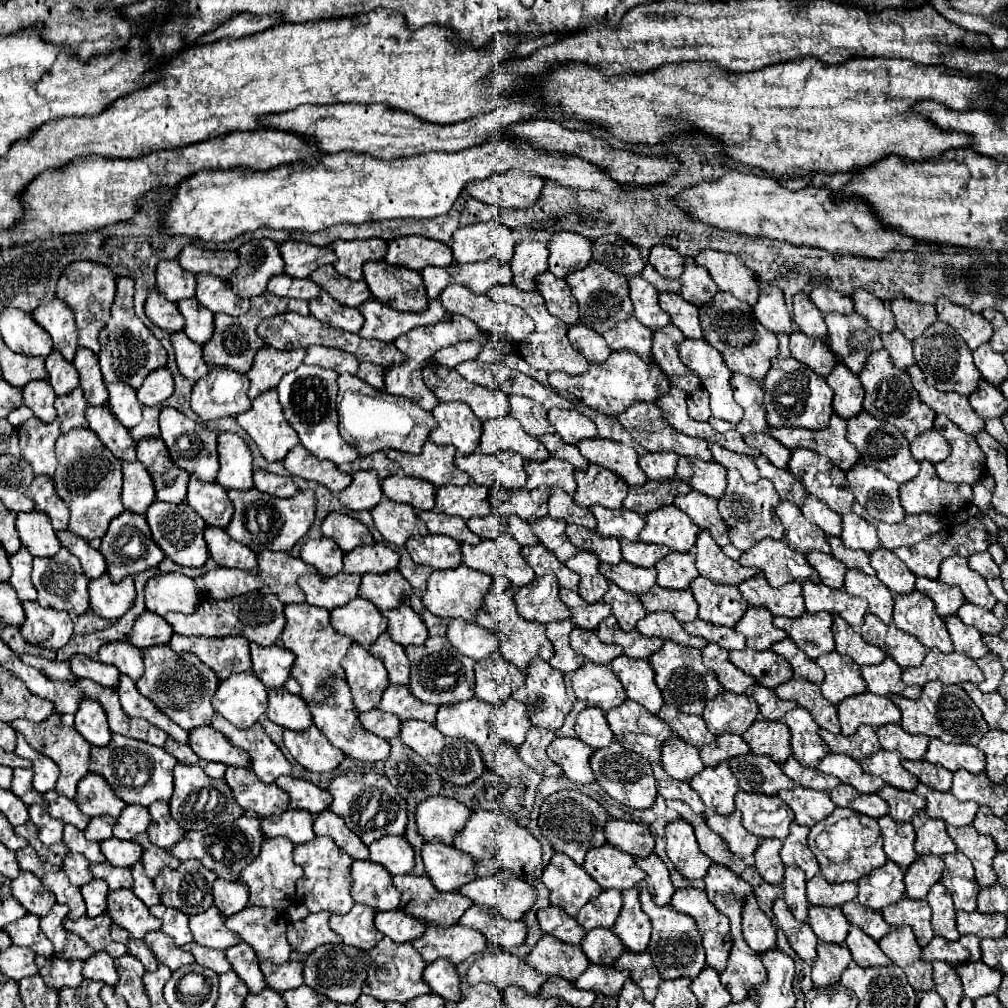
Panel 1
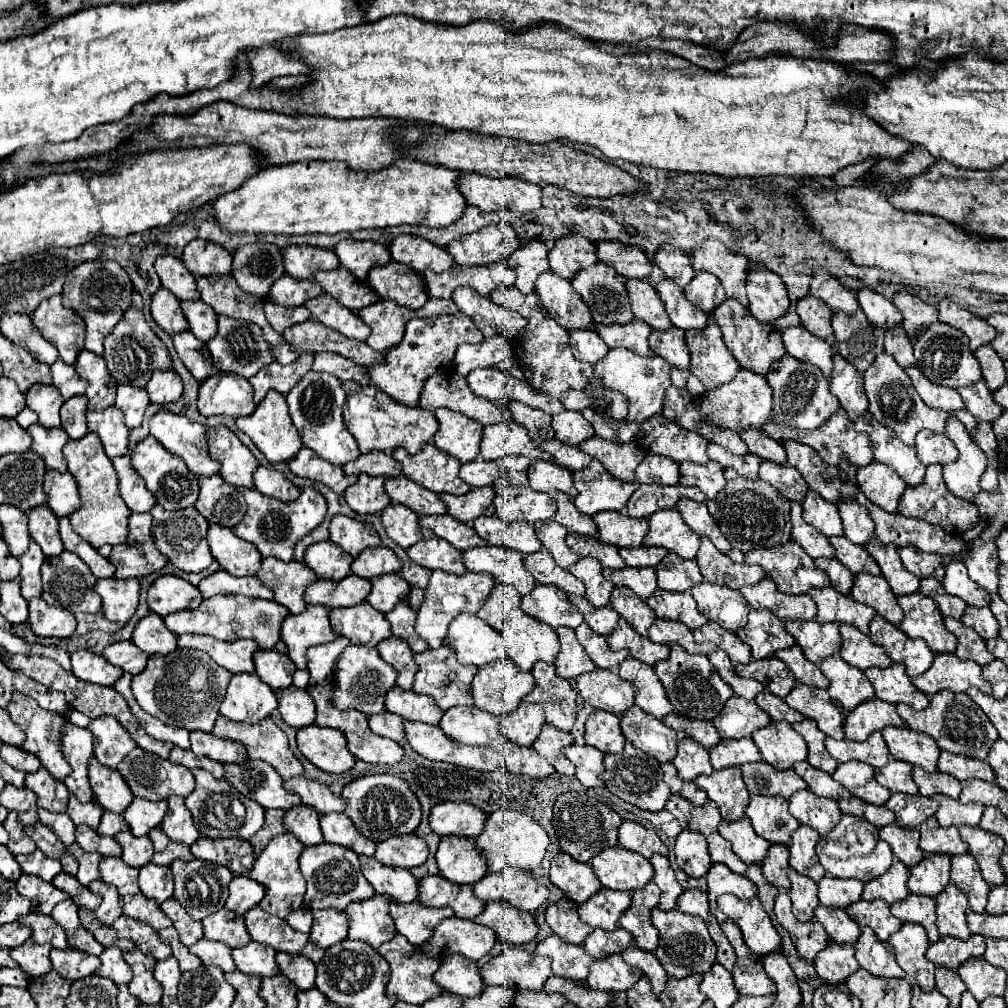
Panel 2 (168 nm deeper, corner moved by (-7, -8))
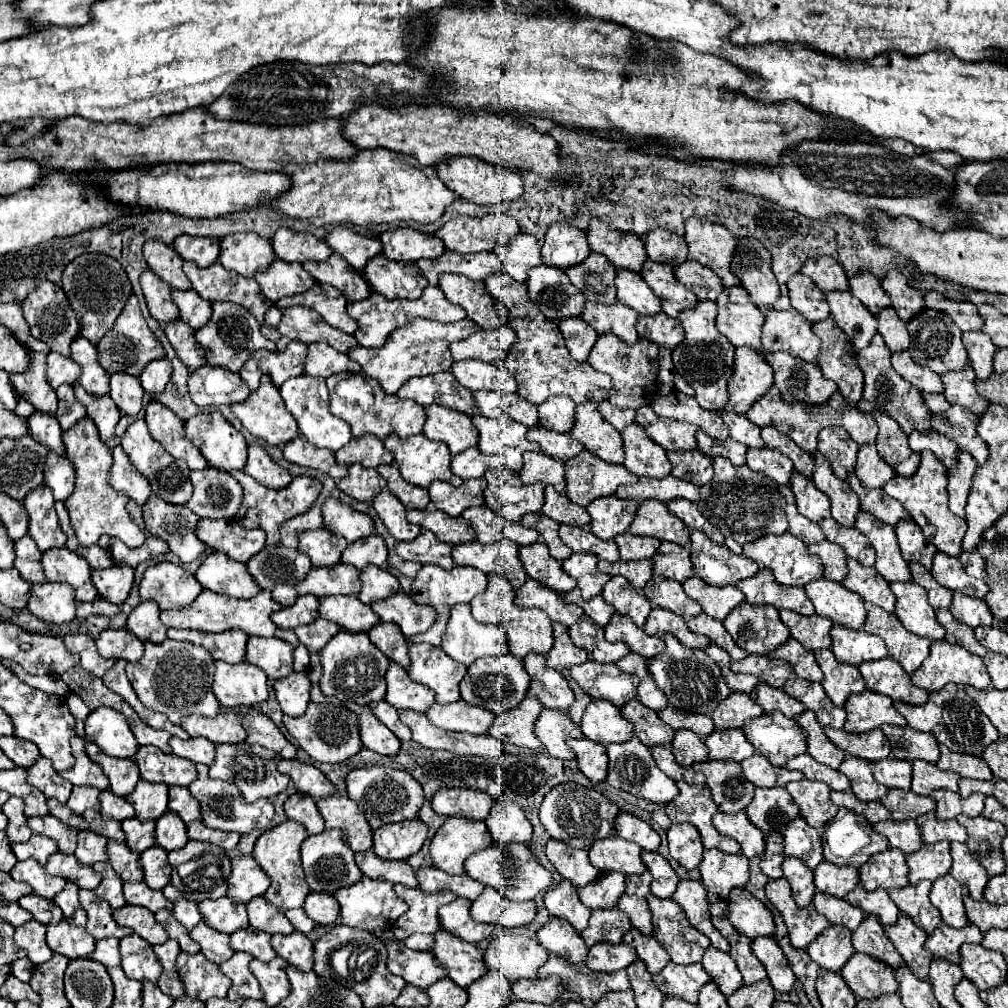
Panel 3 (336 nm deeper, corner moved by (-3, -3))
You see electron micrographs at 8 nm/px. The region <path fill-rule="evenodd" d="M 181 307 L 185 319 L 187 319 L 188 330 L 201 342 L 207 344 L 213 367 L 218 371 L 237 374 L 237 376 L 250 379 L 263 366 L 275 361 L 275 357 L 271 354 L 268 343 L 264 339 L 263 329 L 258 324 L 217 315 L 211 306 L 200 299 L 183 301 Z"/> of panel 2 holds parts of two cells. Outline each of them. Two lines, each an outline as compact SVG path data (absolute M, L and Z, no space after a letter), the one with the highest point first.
M203 300L181 302L188 330L203 343L210 342L218 331L218 315Z
M218 315L218 331L216 336L207 342L213 367L221 372L228 372L250 379L252 376L267 364L275 361L274 355L268 349L263 336L263 329L258 324L228 318L228 316Z

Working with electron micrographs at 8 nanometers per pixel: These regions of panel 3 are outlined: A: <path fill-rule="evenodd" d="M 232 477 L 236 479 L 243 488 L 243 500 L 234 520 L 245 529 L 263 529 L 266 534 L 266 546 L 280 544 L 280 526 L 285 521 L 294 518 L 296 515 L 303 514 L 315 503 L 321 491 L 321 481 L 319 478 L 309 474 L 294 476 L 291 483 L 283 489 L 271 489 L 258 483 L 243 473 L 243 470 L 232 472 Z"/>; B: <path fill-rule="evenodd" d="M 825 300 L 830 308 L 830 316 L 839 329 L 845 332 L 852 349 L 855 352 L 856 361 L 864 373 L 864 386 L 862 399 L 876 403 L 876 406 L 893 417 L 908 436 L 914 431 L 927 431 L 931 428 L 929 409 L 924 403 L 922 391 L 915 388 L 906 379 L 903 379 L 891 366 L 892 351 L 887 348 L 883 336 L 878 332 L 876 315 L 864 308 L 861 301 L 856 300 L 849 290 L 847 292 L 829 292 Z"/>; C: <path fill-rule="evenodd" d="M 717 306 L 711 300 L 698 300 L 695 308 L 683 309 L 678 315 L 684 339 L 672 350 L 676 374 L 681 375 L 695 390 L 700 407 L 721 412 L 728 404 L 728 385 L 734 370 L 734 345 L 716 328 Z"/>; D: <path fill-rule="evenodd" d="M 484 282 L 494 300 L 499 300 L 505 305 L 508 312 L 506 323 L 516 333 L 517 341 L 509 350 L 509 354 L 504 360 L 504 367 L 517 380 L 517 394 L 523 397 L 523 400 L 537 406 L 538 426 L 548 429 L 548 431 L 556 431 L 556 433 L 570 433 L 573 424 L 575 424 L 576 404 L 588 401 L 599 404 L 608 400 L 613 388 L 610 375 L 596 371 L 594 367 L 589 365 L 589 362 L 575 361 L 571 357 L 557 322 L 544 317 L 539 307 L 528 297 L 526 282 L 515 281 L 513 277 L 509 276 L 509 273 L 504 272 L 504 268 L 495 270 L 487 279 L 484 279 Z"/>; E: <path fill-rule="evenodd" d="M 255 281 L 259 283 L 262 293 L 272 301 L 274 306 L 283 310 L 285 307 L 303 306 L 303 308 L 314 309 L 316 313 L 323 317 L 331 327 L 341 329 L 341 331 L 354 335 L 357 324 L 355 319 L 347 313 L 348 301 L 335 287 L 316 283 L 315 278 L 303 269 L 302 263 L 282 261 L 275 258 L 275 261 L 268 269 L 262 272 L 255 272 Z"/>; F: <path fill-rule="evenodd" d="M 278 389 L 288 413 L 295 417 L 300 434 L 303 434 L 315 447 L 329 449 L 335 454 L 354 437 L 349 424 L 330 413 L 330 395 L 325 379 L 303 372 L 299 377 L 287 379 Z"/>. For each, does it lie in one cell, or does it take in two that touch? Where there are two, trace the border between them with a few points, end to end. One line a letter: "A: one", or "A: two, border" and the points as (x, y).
A: one
B: two, border (877, 331), (866, 346), (855, 352)
C: one
D: two, border (576, 403), (566, 395), (551, 395), (537, 406)
E: two, border (315, 284), (302, 292), (282, 296), (273, 303)
F: one

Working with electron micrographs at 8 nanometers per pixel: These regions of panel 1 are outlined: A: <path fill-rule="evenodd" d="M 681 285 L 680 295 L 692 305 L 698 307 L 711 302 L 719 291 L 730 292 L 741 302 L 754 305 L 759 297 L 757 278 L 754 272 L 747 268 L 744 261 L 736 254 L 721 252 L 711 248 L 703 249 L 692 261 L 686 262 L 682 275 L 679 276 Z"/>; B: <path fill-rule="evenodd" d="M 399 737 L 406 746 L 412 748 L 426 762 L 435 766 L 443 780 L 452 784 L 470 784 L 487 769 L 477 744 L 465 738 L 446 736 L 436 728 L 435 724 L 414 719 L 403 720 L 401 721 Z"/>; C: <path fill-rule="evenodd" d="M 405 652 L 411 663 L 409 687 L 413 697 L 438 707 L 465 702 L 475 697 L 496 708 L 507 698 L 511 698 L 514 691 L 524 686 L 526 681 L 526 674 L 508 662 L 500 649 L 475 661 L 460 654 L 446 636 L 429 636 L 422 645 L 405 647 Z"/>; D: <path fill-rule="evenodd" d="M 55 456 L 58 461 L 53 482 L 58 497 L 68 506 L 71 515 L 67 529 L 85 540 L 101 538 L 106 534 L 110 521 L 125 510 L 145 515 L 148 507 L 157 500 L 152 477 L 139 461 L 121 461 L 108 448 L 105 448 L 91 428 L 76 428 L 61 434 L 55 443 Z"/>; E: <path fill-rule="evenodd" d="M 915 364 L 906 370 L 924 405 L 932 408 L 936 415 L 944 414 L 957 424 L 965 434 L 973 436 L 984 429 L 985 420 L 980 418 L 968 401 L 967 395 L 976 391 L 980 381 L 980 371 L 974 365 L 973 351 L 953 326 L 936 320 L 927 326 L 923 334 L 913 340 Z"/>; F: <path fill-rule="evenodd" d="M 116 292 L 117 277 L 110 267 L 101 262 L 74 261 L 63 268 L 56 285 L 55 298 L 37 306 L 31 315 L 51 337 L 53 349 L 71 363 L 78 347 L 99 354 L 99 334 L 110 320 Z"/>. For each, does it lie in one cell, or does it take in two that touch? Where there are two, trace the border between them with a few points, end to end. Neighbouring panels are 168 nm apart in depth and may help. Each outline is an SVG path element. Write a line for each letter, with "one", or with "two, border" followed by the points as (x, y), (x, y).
A: two, border (690, 261), (701, 264), (707, 270), (719, 290)
B: one
C: two, border (476, 661), (473, 668), (475, 696)
D: two, border (121, 461), (120, 476), (122, 482), (120, 485), (120, 500), (125, 509)
E: two, border (916, 363), (924, 376), (924, 380), (929, 385), (940, 391), (956, 391), (966, 396)
F: two, border (55, 297), (63, 301), (74, 314), (78, 346)

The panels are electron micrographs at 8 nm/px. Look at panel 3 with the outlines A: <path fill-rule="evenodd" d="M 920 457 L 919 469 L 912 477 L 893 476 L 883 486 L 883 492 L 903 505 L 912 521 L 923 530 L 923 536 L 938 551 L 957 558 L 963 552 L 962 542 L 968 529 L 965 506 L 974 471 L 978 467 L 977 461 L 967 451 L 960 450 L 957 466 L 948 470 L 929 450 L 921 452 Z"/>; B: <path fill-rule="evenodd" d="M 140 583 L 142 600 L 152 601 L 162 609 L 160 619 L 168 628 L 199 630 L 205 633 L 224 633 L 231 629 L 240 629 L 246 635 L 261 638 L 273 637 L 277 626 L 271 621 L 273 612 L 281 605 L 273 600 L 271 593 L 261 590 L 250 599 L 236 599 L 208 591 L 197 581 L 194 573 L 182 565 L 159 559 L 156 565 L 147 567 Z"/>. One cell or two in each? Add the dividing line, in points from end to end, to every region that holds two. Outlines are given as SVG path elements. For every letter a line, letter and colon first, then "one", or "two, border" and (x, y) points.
A: two, border (948, 470), (946, 486), (948, 508), (956, 516), (965, 520)
B: two, border (204, 590), (186, 607), (162, 610)

